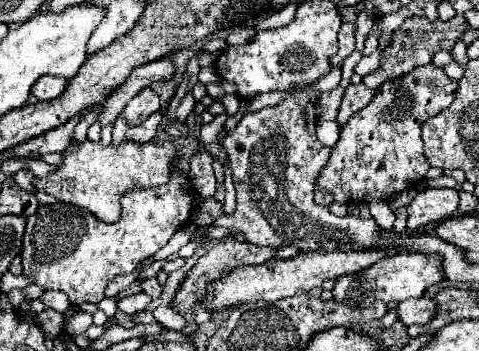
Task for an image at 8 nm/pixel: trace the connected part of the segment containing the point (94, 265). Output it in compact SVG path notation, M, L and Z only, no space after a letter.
M171 165L171 177L165 185L149 187L149 189L131 189L121 199L121 217L117 223L103 223L91 211L81 209L69 203L53 203L41 205L35 215L27 217L25 237L23 237L23 275L31 277L33 283L45 289L57 289L69 295L71 305L81 303L99 303L105 295L107 283L117 275L127 275L137 269L137 265L153 257L173 233L179 231L187 221L191 221L191 211L195 203L195 193L191 191L187 175L175 165Z

